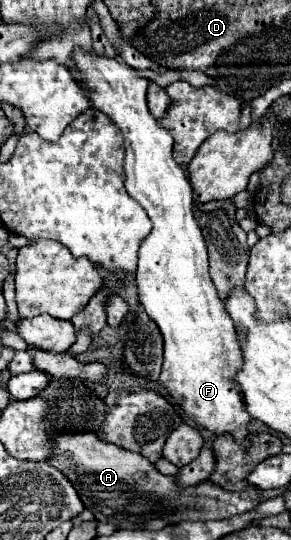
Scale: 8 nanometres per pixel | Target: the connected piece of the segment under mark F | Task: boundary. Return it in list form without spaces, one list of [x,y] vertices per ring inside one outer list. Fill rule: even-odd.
[[[84,50],[74,52],[74,62],[84,76],[84,94],[90,98],[92,106],[114,120],[114,124],[122,130],[124,144],[126,144],[126,160],[124,160],[124,174],[126,174],[126,192],[146,210],[154,228],[148,238],[142,240],[138,250],[138,270],[136,270],[136,284],[140,302],[146,308],[148,316],[158,324],[164,336],[164,364],[160,374],[160,384],[166,392],[174,398],[174,402],[184,410],[184,414],[200,424],[202,428],[224,434],[232,432],[240,444],[248,444],[250,436],[250,420],[252,416],[246,410],[242,400],[240,386],[232,380],[240,370],[240,344],[236,338],[236,330],[232,318],[228,316],[224,302],[218,298],[216,288],[208,274],[208,252],[202,230],[194,218],[192,206],[192,188],[184,174],[184,170],[172,158],[172,136],[164,130],[158,120],[150,114],[146,106],[146,88],[148,80],[138,78],[136,70],[116,58],[100,58],[96,54],[88,54]]]

